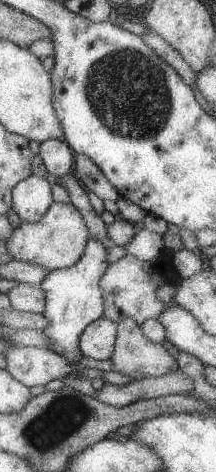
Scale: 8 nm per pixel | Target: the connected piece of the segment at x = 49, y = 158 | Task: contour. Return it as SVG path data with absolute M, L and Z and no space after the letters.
M57 138L54 140L45 140L39 144L39 153L45 169L55 175L61 177L67 172L73 172L74 154L70 147Z

